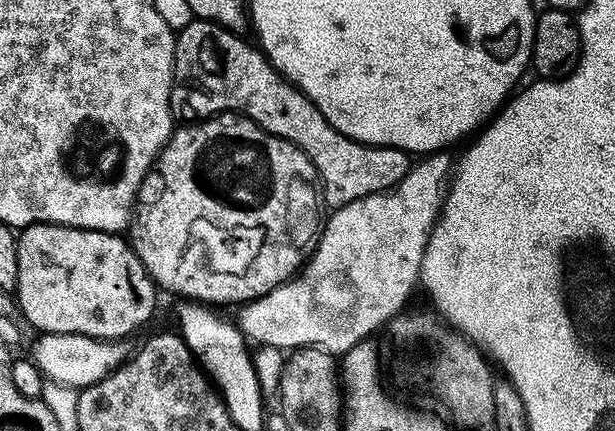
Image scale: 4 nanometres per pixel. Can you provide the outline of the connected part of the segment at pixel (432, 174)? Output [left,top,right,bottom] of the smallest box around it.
[237,151,453,355]

